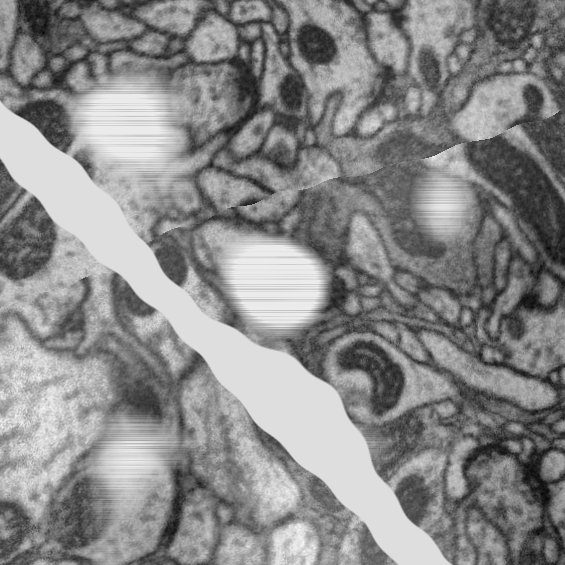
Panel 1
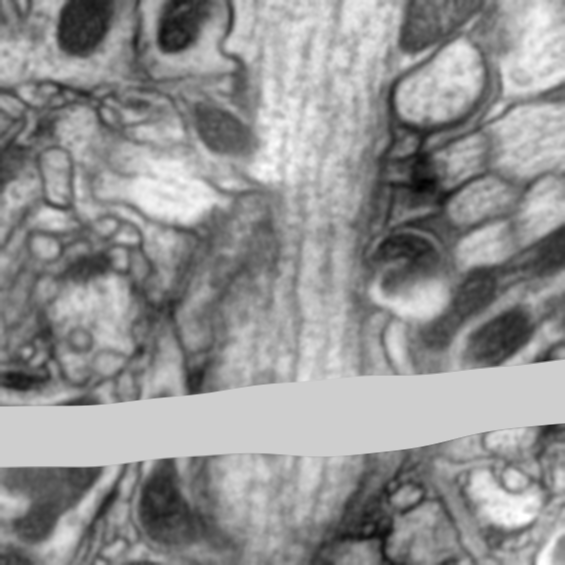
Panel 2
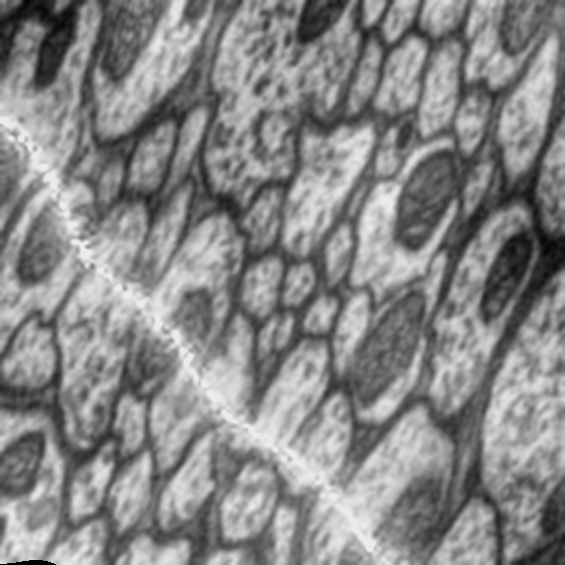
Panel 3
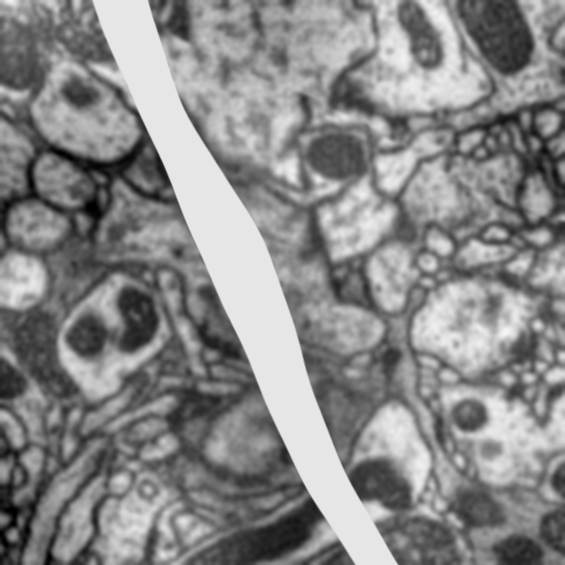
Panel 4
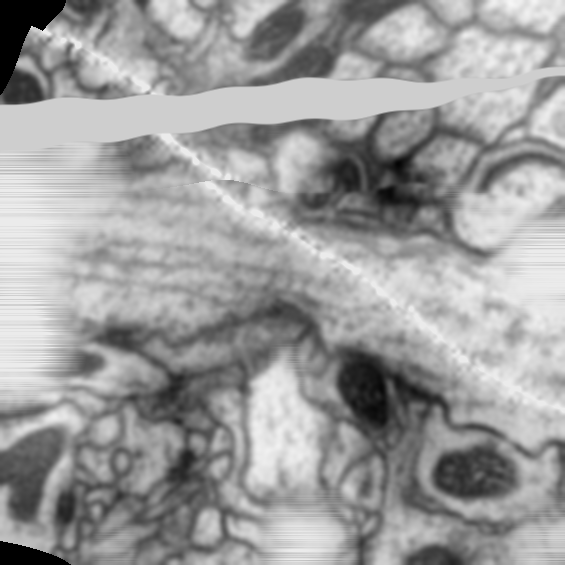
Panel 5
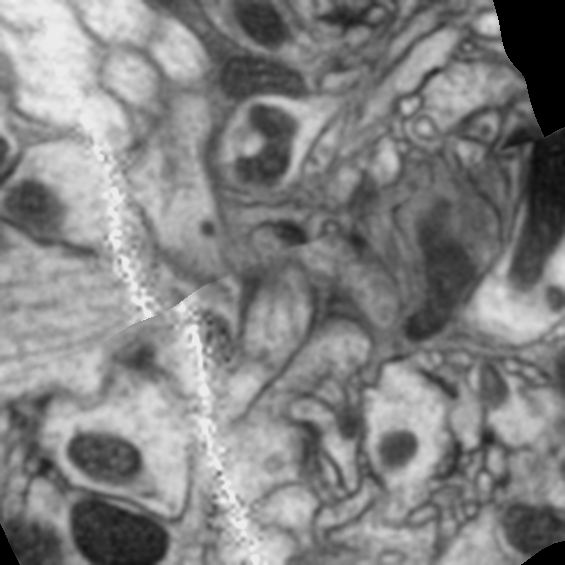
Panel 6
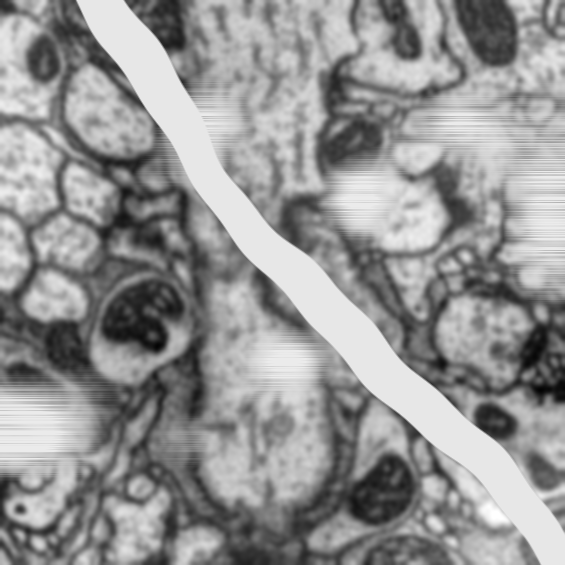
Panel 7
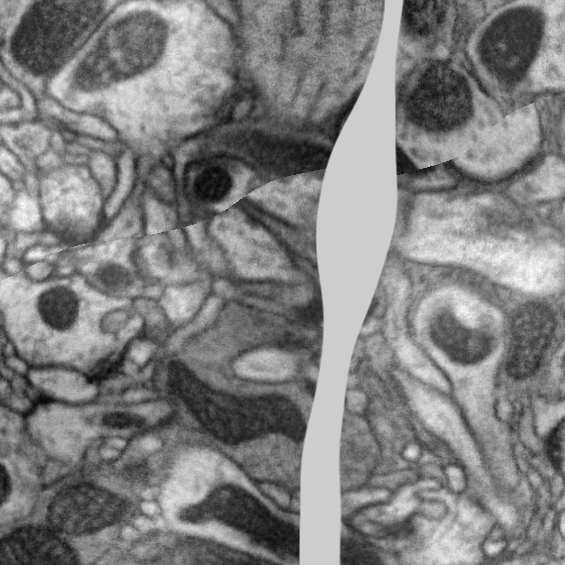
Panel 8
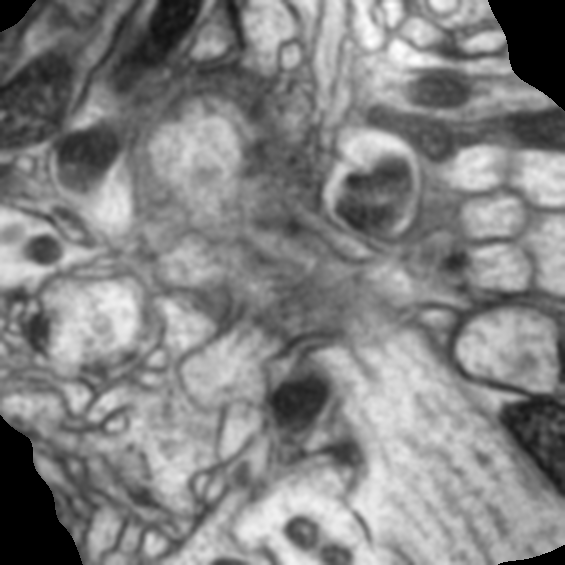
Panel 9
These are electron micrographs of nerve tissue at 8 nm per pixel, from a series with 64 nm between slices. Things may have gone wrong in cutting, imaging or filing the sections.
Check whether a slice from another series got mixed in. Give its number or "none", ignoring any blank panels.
3

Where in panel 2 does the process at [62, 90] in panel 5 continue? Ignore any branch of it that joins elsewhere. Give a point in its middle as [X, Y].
[350, 556]

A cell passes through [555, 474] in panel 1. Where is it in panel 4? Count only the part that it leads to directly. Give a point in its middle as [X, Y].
[0, 520]

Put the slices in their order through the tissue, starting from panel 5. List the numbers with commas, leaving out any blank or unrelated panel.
5, 2, 7, 9, 4, 6, 1, 8

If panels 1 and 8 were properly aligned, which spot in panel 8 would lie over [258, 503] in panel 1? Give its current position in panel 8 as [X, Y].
[538, 247]

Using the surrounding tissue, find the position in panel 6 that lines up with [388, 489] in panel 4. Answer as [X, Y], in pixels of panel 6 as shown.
[540, 296]

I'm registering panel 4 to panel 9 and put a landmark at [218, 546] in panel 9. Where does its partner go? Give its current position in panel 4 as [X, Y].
[499, 85]

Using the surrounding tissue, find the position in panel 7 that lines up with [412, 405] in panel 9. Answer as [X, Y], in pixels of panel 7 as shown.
[251, 95]

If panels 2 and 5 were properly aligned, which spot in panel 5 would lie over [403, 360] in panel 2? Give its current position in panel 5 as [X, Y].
[231, 150]

